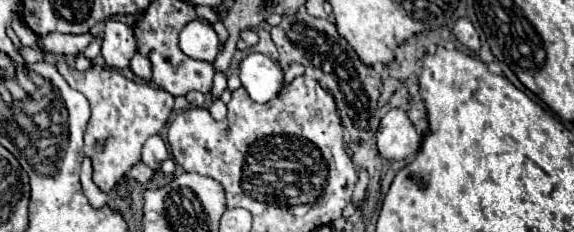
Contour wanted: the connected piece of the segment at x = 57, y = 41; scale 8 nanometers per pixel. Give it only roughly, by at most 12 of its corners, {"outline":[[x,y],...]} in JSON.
{"outline":[[98,35],[40,37],[40,49],[54,55],[80,55]]}

